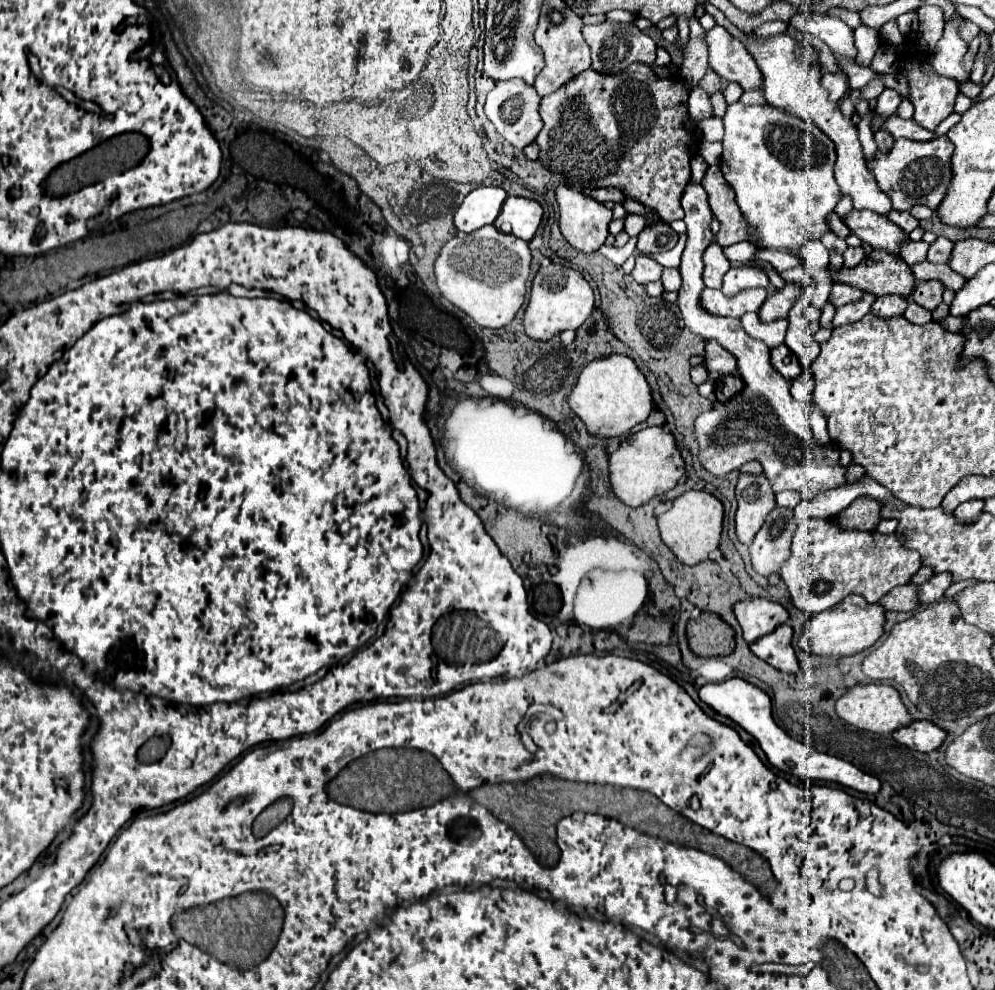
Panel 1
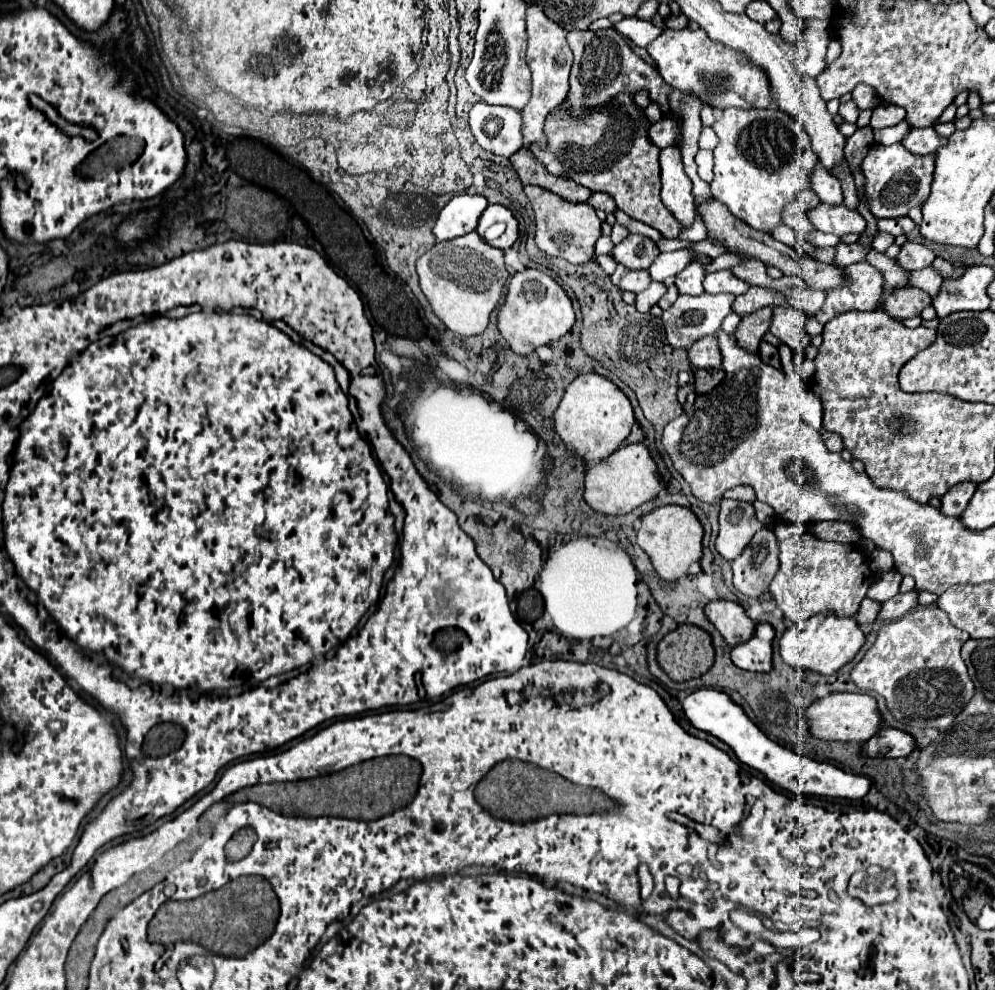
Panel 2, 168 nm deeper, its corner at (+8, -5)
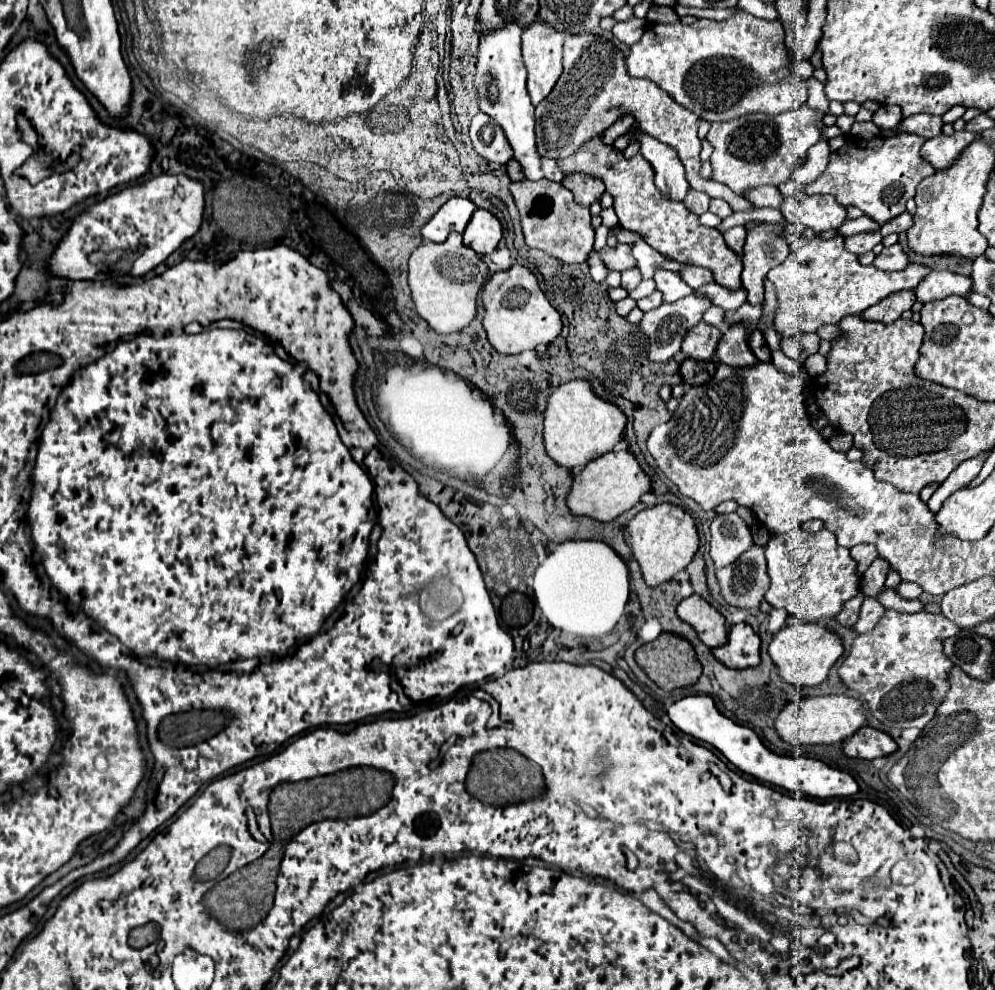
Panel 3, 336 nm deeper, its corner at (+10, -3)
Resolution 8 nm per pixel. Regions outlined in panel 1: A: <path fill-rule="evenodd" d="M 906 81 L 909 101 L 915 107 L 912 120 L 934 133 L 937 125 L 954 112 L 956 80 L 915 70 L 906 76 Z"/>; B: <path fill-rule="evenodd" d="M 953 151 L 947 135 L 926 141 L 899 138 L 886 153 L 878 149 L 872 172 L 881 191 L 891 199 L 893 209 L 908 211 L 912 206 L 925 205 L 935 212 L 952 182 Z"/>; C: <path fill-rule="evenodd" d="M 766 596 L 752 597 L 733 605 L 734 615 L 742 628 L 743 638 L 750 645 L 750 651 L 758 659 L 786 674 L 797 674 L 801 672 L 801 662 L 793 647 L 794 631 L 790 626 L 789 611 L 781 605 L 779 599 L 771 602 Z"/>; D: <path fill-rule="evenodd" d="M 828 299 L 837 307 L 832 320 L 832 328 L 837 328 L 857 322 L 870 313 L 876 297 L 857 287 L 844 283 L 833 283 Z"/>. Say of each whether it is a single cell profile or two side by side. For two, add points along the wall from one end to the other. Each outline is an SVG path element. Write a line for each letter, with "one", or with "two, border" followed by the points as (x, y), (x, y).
A: one
B: one
C: two, border (789, 625), (787, 623), (779, 625), (769, 633), (756, 639), (750, 645)
D: two, border (867, 295), (852, 301), (837, 307)

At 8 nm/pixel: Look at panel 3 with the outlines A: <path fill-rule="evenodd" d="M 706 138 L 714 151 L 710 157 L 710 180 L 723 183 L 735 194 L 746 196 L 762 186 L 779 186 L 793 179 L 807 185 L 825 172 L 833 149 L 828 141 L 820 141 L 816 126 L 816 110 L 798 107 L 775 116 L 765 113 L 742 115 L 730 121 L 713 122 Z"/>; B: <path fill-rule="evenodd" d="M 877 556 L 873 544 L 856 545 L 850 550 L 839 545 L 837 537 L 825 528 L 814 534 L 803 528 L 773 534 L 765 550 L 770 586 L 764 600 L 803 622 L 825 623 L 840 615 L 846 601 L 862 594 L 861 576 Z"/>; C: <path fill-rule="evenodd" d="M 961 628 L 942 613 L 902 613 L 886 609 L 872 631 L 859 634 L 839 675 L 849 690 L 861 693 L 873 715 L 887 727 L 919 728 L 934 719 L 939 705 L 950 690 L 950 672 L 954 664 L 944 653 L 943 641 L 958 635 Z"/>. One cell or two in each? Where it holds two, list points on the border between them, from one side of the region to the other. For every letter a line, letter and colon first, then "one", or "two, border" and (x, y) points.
A: two, border (820, 141), (817, 141), (806, 152), (806, 159), (792, 173), (792, 178)
B: two, border (850, 550), (849, 554), (857, 563), (857, 571), (860, 576)
C: one

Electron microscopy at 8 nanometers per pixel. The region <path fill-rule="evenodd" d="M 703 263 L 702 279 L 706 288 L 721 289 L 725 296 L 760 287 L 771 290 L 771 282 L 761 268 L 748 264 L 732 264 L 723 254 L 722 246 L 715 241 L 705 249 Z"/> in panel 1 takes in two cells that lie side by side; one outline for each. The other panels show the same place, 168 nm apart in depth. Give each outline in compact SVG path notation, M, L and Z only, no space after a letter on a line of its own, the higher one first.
M712 241L703 254L704 270L702 279L706 288L719 290L722 288L725 273L732 268L732 262L723 254L722 246Z
M733 264L732 268L725 273L720 289L725 296L733 296L744 290L760 287L771 290L771 282L769 282L767 274L761 268L748 264Z

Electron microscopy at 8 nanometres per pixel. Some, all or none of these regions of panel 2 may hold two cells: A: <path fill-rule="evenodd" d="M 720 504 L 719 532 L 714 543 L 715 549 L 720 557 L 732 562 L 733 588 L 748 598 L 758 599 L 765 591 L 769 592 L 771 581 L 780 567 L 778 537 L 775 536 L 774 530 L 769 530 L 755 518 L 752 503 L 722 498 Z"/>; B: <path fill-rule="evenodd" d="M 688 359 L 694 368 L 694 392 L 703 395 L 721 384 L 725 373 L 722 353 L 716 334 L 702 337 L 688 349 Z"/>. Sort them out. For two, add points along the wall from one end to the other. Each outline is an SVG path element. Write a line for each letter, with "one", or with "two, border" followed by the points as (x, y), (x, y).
A: two, border (764, 525), (747, 544), (732, 562)
B: two, border (721, 368), (697, 368), (694, 370)

